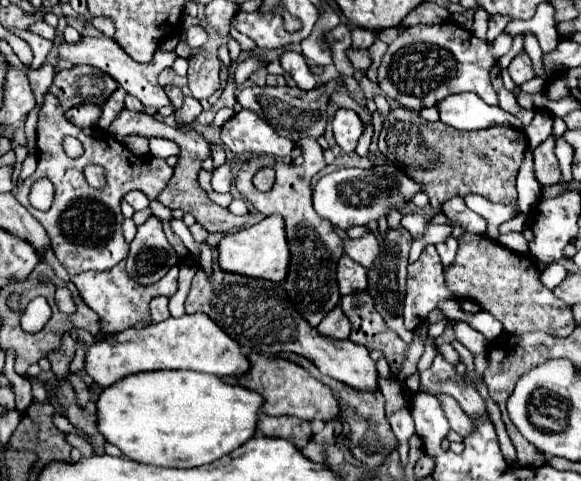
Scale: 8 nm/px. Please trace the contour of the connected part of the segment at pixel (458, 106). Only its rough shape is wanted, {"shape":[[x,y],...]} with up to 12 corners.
{"shape":[[474,93],[438,103],[440,121],[476,131],[492,125],[522,127],[520,119],[486,105]]}

